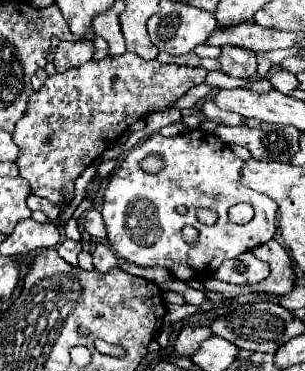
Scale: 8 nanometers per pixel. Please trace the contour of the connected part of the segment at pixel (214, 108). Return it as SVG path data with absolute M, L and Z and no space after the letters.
M207 100L205 104L201 104L201 112L203 112L203 116L205 116L207 120L211 120L211 122L215 122L215 124L237 126L237 124L241 124L241 122L243 122L243 116L221 110L213 100Z

